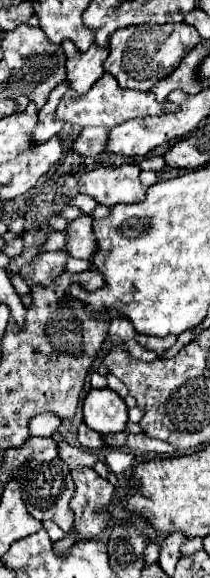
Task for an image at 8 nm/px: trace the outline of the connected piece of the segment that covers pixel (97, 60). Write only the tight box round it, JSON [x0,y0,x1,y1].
[62,39,110,93]

